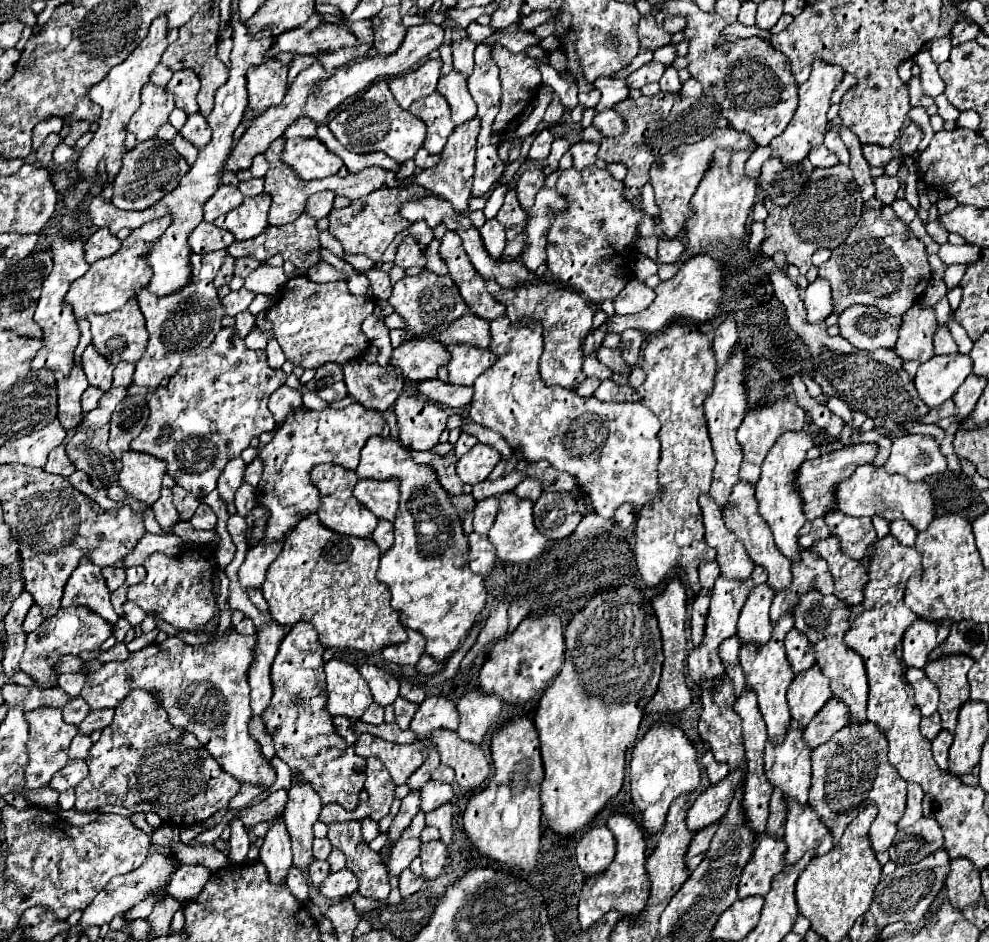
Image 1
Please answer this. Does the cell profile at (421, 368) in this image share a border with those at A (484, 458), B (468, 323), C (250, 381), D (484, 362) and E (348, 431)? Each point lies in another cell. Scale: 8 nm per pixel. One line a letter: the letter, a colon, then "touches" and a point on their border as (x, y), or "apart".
A: apart
B: touches (440, 343)
C: apart
D: touches (448, 354)
E: apart

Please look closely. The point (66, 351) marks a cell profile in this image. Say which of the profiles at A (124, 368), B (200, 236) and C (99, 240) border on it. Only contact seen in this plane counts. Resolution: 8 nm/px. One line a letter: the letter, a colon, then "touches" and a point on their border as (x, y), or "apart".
A: apart
B: apart
C: touches (84, 251)

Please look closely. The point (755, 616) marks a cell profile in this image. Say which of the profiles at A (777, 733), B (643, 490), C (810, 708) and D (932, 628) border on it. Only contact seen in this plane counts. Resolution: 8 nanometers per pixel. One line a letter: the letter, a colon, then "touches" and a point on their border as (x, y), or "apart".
A: touches (757, 643)
B: apart
C: apart
D: apart

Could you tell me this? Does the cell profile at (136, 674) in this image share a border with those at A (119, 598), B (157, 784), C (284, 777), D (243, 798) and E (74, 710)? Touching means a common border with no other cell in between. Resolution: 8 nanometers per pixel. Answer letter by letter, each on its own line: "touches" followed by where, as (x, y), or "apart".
A: apart
B: touches (182, 728)
C: touches (275, 776)
D: touches (254, 783)
E: touches (85, 702)

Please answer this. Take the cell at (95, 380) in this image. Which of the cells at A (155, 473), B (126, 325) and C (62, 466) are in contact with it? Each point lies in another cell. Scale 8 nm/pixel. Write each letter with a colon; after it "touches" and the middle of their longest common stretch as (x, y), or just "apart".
A: apart
B: touches (101, 355)
C: apart

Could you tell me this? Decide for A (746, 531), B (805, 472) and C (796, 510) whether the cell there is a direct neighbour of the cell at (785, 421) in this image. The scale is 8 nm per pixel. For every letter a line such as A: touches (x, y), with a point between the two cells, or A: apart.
A: touches (748, 481)
B: apart
C: touches (772, 446)

